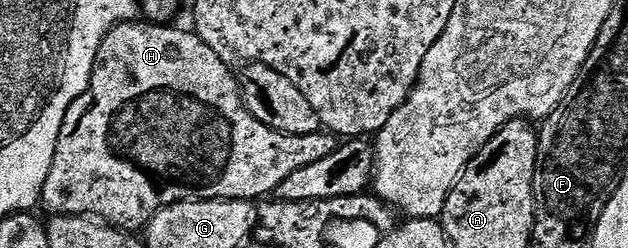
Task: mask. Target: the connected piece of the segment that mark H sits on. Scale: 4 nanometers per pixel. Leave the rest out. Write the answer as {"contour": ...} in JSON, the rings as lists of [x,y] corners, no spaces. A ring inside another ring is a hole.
{"contour":[[[136,20],[134,22],[122,22],[119,26],[114,26],[105,36],[105,40],[101,40],[101,48],[95,57],[95,67],[91,73],[91,83],[86,92],[84,92],[75,103],[69,108],[69,112],[65,116],[65,120],[61,124],[61,136],[57,136],[57,152],[53,152],[53,164],[49,168],[49,176],[43,185],[42,205],[51,209],[52,215],[57,214],[90,214],[94,217],[103,219],[104,223],[118,226],[120,230],[128,232],[139,232],[146,227],[152,216],[159,210],[163,210],[166,206],[172,206],[174,202],[185,202],[188,200],[210,200],[213,198],[241,198],[244,200],[263,200],[268,196],[274,195],[275,190],[281,184],[281,180],[287,179],[293,172],[297,172],[297,168],[305,168],[309,164],[314,164],[317,160],[325,160],[325,156],[329,156],[329,152],[333,152],[337,145],[336,135],[330,132],[320,132],[317,134],[282,134],[273,128],[269,128],[265,124],[261,124],[261,120],[257,120],[257,116],[253,116],[253,112],[249,112],[249,108],[243,103],[243,93],[239,91],[239,79],[236,71],[230,70],[226,66],[224,55],[213,52],[213,48],[209,48],[209,44],[205,44],[205,40],[201,40],[199,35],[190,29],[178,30],[175,24],[160,24],[150,20]]]}

